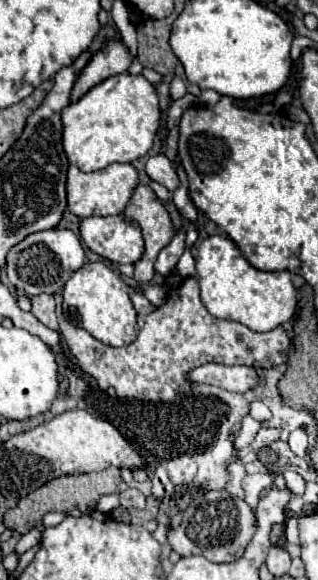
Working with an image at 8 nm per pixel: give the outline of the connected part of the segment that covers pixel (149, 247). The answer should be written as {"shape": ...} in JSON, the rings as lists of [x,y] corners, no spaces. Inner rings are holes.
{"shape":[[[139,186],[135,190],[123,214],[141,224],[145,238],[145,254],[135,264],[133,278],[139,284],[147,284],[155,276],[153,264],[157,260],[157,254],[171,242],[171,238],[175,236],[175,228],[171,224],[169,212],[165,210],[161,200],[155,196],[155,192],[149,186]]]}

